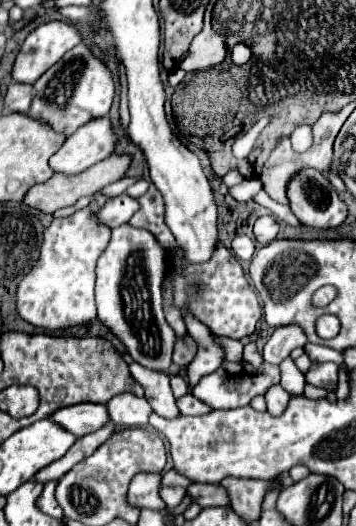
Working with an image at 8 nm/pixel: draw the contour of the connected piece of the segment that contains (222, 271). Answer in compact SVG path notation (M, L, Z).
M219 243L213 257L203 265L189 265L185 259L183 265L185 277L175 275L175 303L181 311L189 309L201 323L211 327L215 335L243 339L255 331L255 325L261 319L261 305L243 273L241 263L227 247Z

